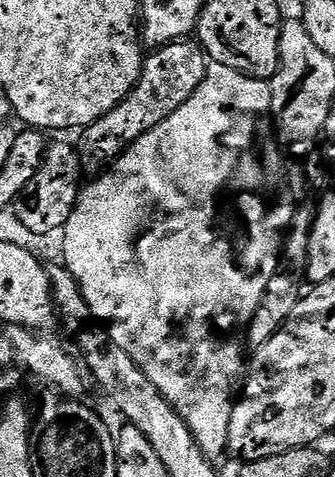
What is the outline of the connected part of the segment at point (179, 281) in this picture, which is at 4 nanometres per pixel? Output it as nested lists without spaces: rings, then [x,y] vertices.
[[[210,62],[205,69],[204,81],[191,93],[187,101],[183,101],[179,109],[171,113],[171,117],[155,125],[155,129],[143,133],[143,137],[136,139],[118,159],[113,160],[108,170],[94,178],[98,178],[94,183],[86,182],[80,188],[75,209],[63,228],[63,266],[81,286],[87,305],[91,305],[98,321],[108,327],[109,336],[113,338],[115,345],[119,345],[119,349],[123,349],[123,353],[127,353],[127,357],[131,357],[131,361],[135,361],[135,365],[139,365],[139,369],[147,373],[147,381],[151,381],[151,385],[155,385],[155,389],[159,389],[159,393],[163,393],[165,400],[176,409],[179,417],[183,417],[199,449],[210,461],[216,460],[216,455],[226,454],[227,429],[231,429],[233,404],[243,379],[243,339],[237,334],[240,331],[242,334],[248,328],[255,309],[259,309],[259,300],[263,297],[263,289],[267,289],[267,281],[271,281],[282,262],[283,240],[295,210],[295,203],[285,196],[287,179],[281,176],[282,156],[271,142],[270,115],[271,97],[266,80],[244,75],[227,65]]]

